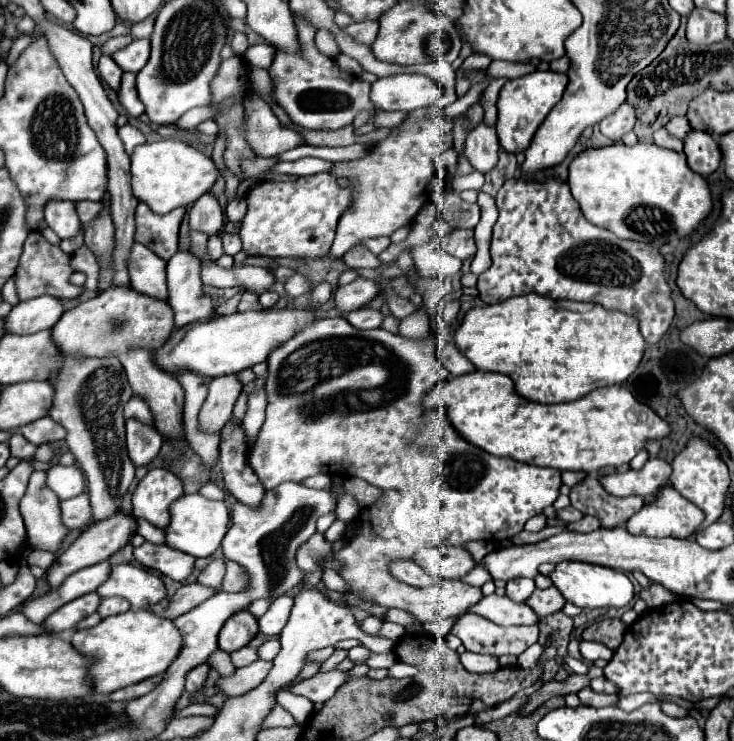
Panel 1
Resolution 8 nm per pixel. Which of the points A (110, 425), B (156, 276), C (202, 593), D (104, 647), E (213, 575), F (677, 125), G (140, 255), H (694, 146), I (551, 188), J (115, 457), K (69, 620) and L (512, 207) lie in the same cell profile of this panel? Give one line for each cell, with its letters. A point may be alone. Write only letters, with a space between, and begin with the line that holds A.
A J
B G
C
D
E
F
H
I L
K

